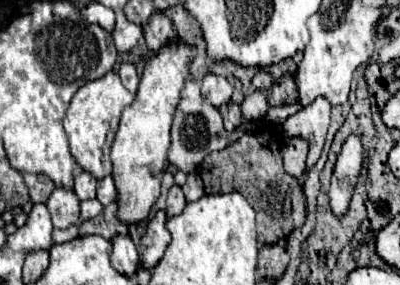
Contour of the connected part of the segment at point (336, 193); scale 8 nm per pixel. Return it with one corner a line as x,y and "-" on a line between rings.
351,133
343,143
341,153
337,155
329,187
329,207
333,209
335,217
343,217
349,211
349,203
361,175
361,167
363,167
363,141
361,135

